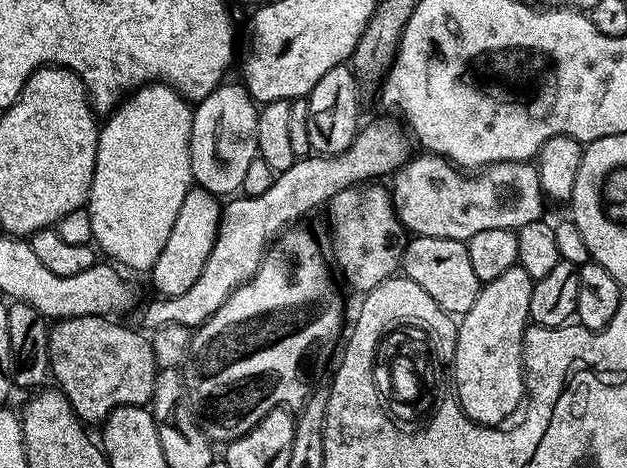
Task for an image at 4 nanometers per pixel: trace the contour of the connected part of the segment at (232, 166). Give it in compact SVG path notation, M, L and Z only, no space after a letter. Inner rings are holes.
M241 83L221 84L192 113L190 166L193 181L217 198L228 198L244 186L246 169L258 159L258 105Z

